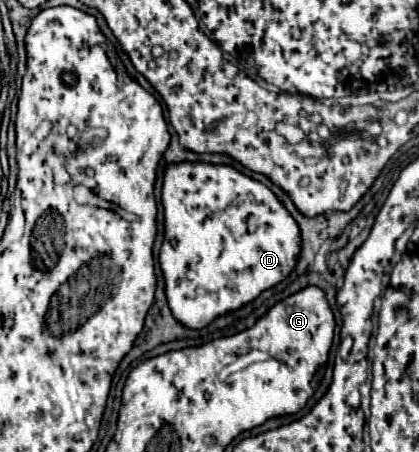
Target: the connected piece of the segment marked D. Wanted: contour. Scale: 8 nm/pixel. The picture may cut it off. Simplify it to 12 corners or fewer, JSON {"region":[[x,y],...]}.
{"region":[[170,165],[160,267],[202,329],[280,283],[300,229],[230,165]]}

